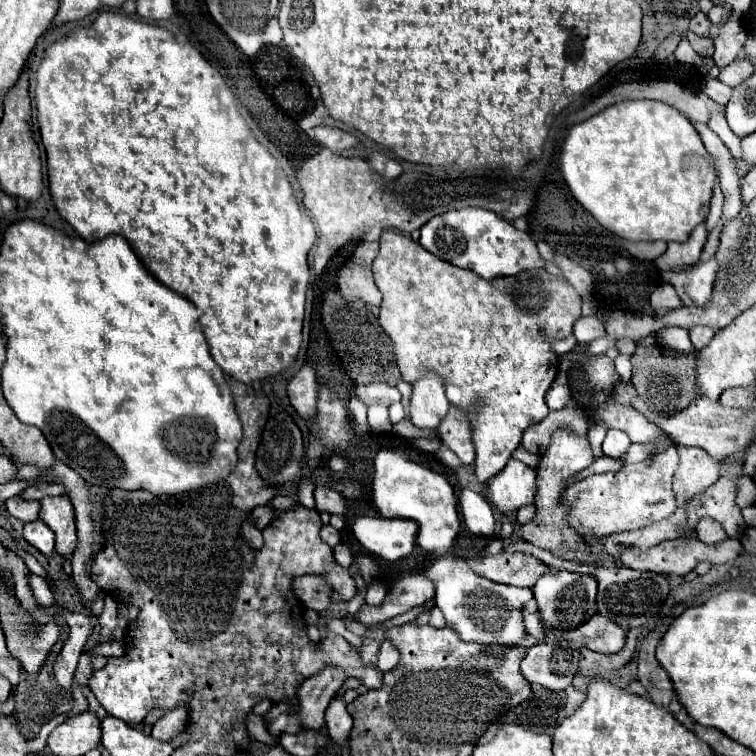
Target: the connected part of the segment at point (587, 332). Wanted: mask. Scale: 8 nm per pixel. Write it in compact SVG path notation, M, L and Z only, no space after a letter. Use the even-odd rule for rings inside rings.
M580 317L576 323L574 323L574 337L580 345L586 345L594 339L600 339L606 335L606 329L604 325L596 319L596 317Z

